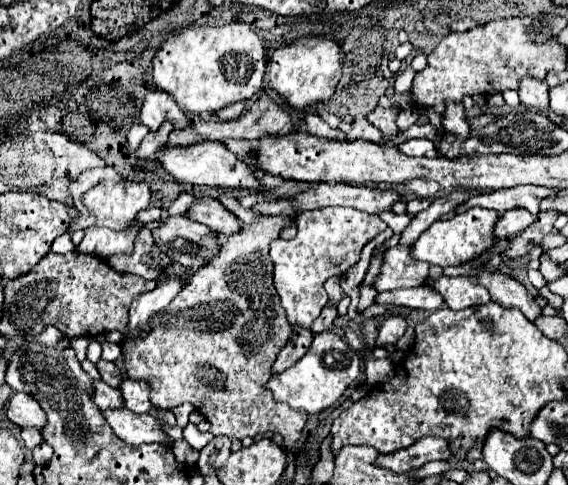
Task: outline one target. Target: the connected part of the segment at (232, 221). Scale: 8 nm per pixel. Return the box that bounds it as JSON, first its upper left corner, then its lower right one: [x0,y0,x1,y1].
[187,196,241,234]

